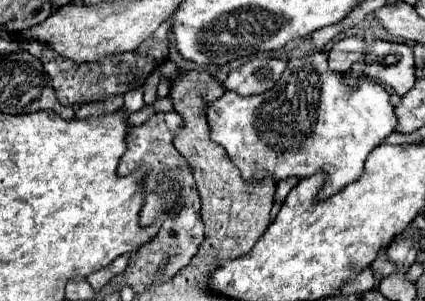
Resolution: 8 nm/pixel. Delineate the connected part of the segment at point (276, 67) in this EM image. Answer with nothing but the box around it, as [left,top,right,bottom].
[222,57,286,95]

